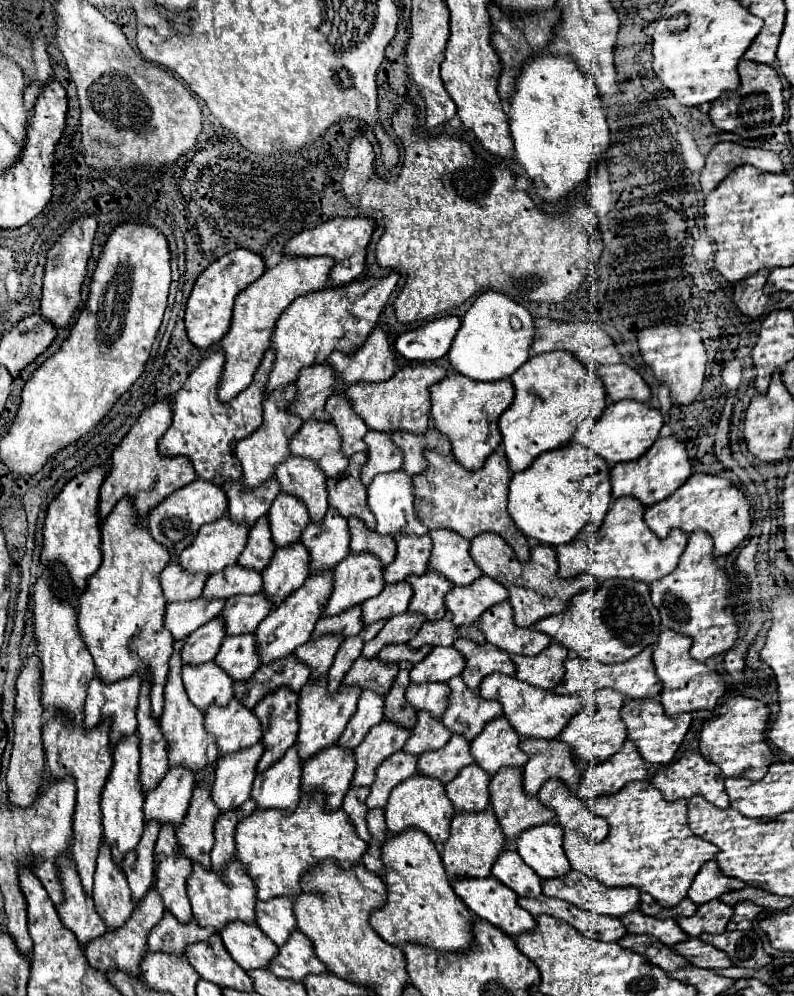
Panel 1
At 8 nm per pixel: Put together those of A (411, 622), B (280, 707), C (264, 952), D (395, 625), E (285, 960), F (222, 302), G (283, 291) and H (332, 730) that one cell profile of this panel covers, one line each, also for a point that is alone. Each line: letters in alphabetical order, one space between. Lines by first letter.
A D
B
C
E
F
G
H

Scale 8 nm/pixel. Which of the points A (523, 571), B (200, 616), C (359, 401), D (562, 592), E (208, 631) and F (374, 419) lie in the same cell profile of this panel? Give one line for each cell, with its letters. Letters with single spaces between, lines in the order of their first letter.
A D
B
C F
E

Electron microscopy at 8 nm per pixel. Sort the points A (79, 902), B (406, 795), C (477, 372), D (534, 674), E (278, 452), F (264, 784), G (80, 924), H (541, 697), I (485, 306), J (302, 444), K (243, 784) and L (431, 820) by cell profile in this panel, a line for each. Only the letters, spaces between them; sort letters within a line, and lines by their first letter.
A G
B L
C I
D
E
F
H
J
K

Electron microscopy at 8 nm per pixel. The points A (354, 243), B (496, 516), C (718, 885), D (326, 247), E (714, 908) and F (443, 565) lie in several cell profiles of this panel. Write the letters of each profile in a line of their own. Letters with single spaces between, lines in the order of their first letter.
A D
B
C
E
F

